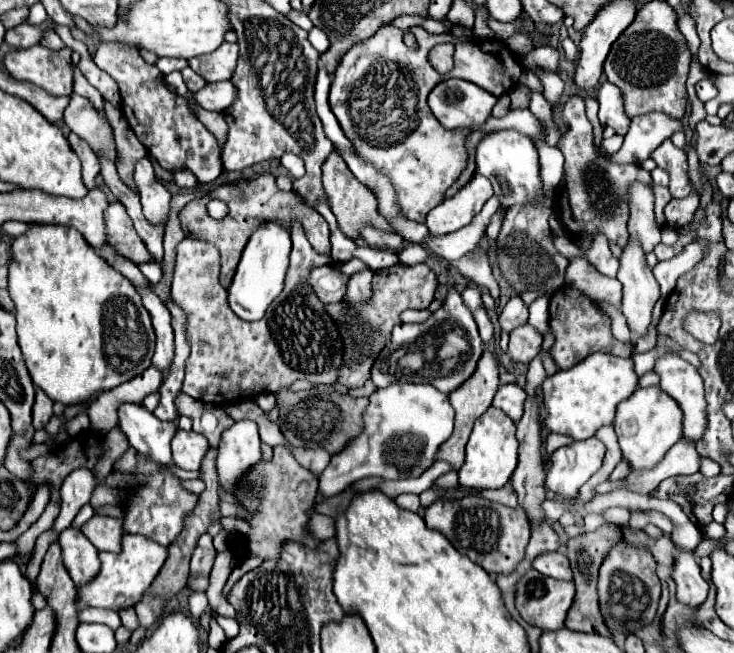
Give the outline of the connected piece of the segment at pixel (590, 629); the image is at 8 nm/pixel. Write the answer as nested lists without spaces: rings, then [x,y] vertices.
[[[603,525],[597,531],[591,533],[583,533],[579,537],[569,539],[567,543],[567,557],[571,561],[571,569],[575,575],[575,587],[577,587],[577,595],[575,601],[567,613],[565,619],[565,627],[571,631],[583,631],[583,633],[597,633],[597,635],[605,635],[609,637],[609,629],[603,623],[603,617],[599,613],[599,601],[597,601],[597,577],[599,577],[599,567],[605,559],[605,553],[619,541],[623,539],[623,531],[615,525]]]

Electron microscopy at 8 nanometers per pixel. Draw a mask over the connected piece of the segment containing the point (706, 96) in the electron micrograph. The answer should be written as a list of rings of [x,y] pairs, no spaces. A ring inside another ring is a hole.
[[[707,77],[707,79],[703,79],[703,81],[699,81],[699,83],[695,85],[695,93],[697,93],[697,97],[705,103],[705,101],[717,97],[717,87],[715,87],[713,81]]]

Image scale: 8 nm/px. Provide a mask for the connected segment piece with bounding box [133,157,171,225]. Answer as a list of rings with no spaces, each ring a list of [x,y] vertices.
[[[143,157],[135,163],[135,175],[133,177],[135,177],[137,191],[141,195],[143,215],[155,225],[167,223],[171,193],[165,189],[165,185],[161,185],[161,181],[157,181],[149,157]]]

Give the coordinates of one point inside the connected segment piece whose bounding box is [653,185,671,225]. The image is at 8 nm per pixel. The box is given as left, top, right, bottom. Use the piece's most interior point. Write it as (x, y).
(662, 196)

